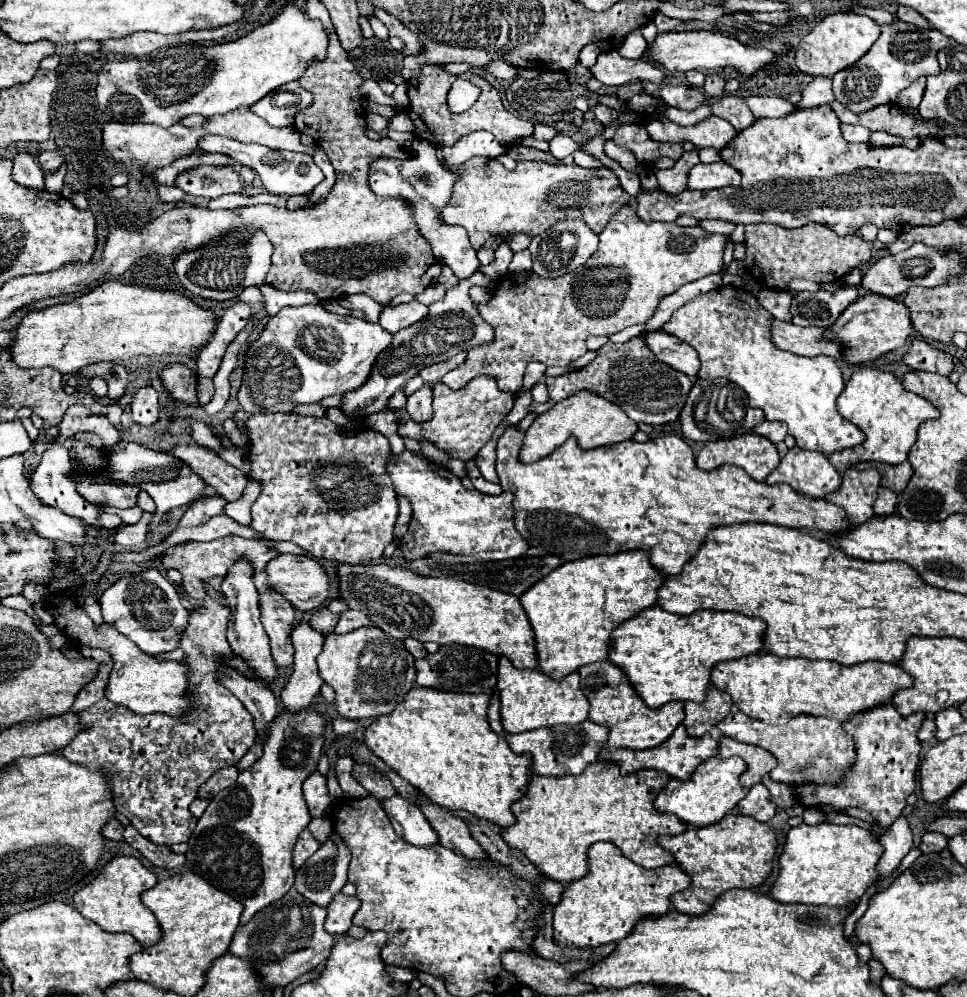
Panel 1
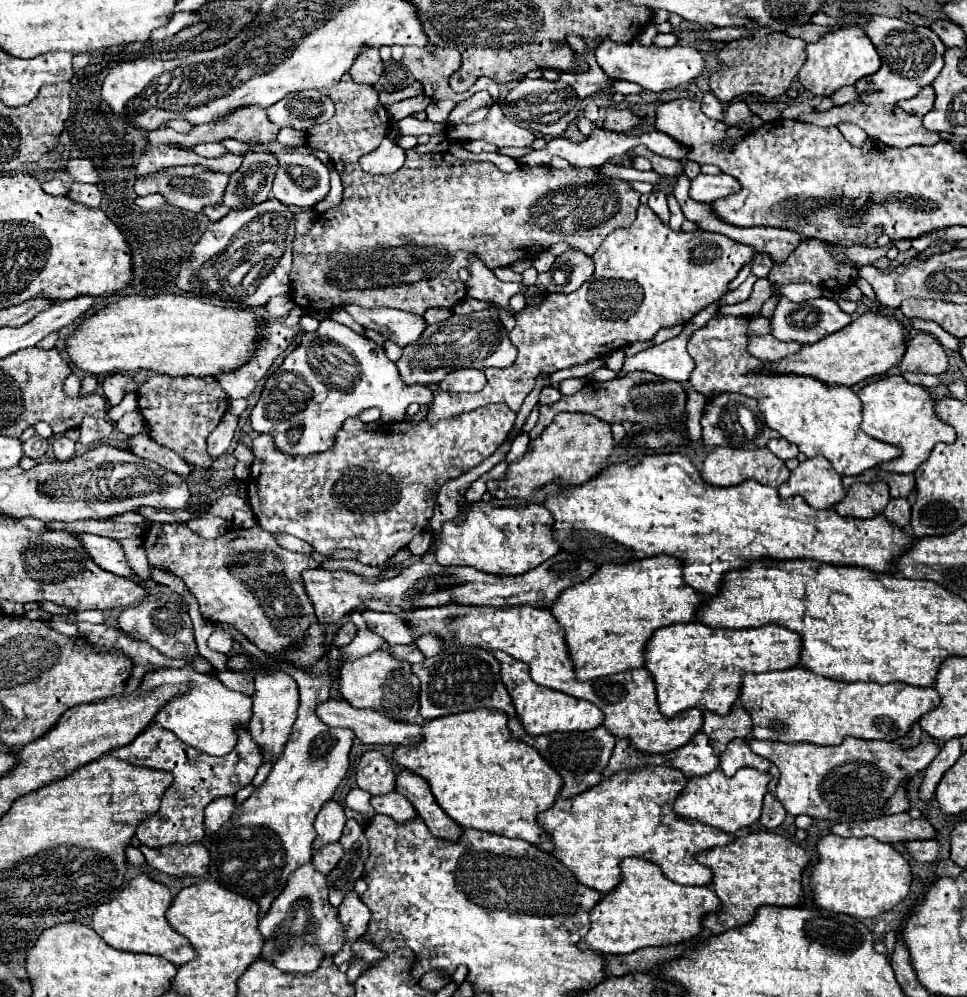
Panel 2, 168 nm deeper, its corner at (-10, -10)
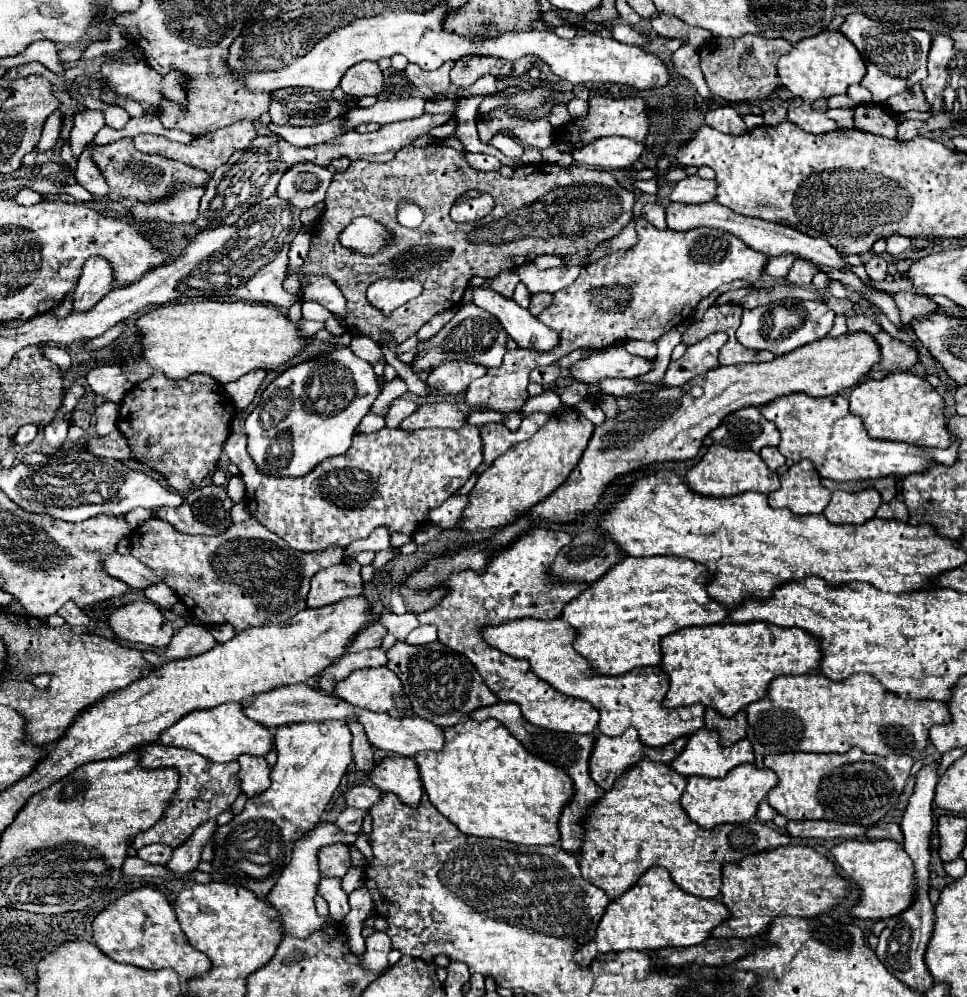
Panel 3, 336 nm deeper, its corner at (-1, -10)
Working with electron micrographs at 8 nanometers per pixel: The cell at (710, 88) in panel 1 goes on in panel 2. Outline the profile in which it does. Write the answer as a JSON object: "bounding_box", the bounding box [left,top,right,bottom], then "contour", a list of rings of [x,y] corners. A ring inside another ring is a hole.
{"bounding_box":[710,29,806,103],"contour":[[[758,29],[750,37],[730,41],[718,51],[718,67],[710,75],[710,89],[722,103],[730,103],[738,95],[754,93],[776,99],[786,93],[792,79],[798,75],[806,57],[804,47],[804,39],[794,39],[786,33],[776,33],[770,29]]]}

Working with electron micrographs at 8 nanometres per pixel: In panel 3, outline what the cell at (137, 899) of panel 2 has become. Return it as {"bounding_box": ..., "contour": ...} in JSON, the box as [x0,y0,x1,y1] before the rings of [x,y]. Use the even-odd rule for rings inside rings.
{"bounding_box":[93,887,209,981],"contour":[[[153,887],[133,889],[99,911],[93,919],[93,941],[113,961],[131,963],[143,969],[171,967],[183,981],[203,975],[209,969],[207,955],[189,945],[185,933],[177,923],[171,903],[161,891]]]}

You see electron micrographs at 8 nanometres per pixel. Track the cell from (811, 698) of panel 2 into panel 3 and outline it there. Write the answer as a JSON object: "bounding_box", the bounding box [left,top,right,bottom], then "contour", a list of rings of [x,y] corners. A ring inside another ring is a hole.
{"bounding_box":[747,673,949,761],"contour":[[[821,673],[807,675],[781,675],[769,683],[769,689],[761,701],[747,705],[747,739],[753,745],[755,759],[761,761],[767,753],[845,753],[851,747],[859,747],[865,753],[889,755],[889,753],[907,753],[921,755],[929,737],[929,729],[937,723],[947,723],[949,709],[943,701],[911,701],[901,699],[895,693],[881,687],[881,683],[871,675],[853,675],[845,681],[831,681]]]}

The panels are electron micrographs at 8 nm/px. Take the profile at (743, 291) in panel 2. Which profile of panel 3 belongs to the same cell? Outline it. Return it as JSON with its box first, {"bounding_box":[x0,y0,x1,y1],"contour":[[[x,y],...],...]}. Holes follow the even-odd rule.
{"bounding_box":[737,299,835,355],"contour":[[[783,299],[765,307],[743,309],[741,325],[737,329],[737,341],[749,349],[767,349],[775,355],[783,355],[825,337],[833,327],[833,319],[835,313],[827,307],[827,303]]]}

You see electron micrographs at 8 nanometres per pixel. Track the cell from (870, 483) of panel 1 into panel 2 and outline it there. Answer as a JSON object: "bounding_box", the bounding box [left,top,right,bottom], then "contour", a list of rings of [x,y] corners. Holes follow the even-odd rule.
{"bounding_box":[834,481,890,519],"contour":[[[884,481],[854,483],[846,491],[846,497],[838,505],[834,505],[834,509],[842,517],[868,519],[880,515],[888,505],[888,501],[890,501],[890,489]]]}

